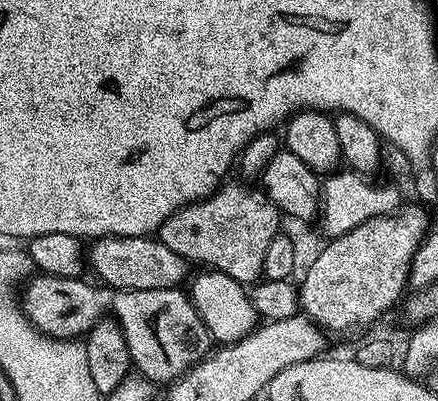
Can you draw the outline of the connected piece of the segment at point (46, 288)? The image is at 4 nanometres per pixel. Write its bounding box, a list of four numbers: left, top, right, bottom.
[24,275,212,383]

